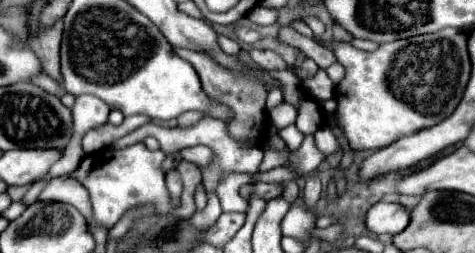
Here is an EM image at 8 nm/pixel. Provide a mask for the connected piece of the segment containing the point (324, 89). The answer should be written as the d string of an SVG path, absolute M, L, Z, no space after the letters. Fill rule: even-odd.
M318 70L318 74L314 78L310 78L310 80L306 80L304 86L308 88L308 92L312 92L316 96L318 102L334 98L334 84L330 82L330 78L326 76L324 70Z

